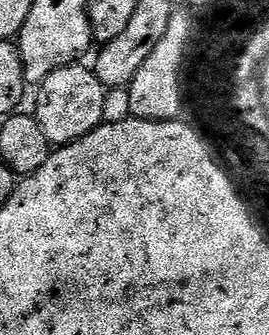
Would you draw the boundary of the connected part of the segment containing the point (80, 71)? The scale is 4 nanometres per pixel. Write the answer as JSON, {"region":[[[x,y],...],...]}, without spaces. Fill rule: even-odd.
{"region":[[[84,63],[64,65],[41,81],[38,86],[40,98],[36,101],[34,116],[53,147],[68,145],[72,141],[90,135],[98,126],[105,124],[104,108],[108,90],[96,78],[95,72]]]}

